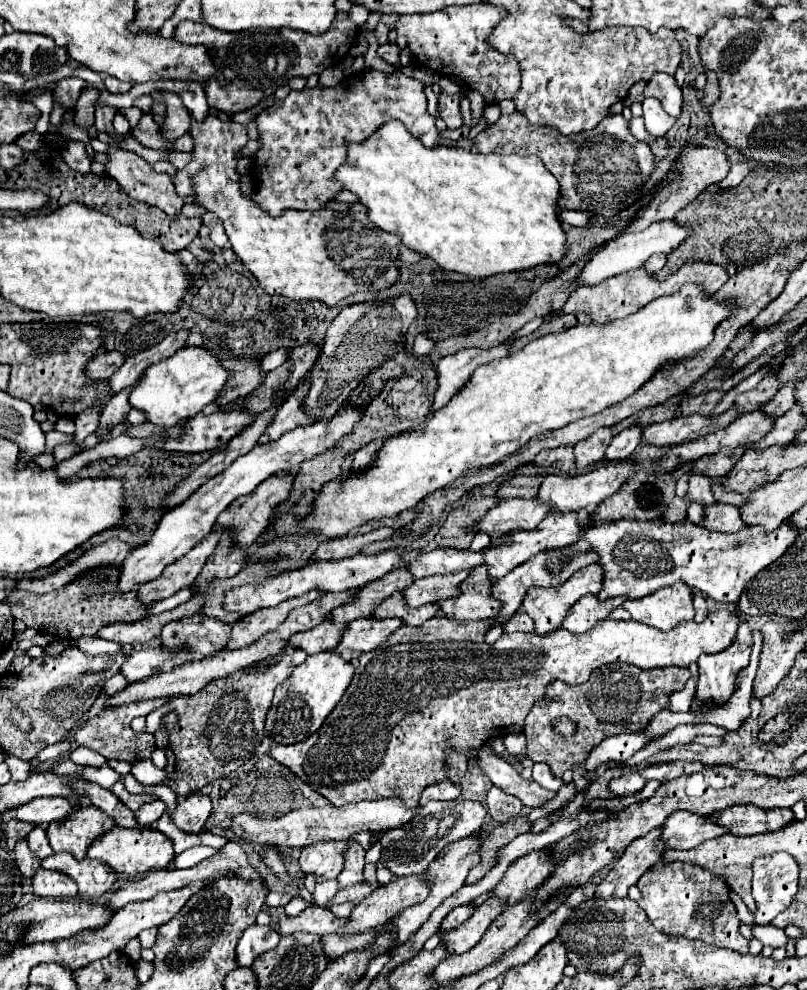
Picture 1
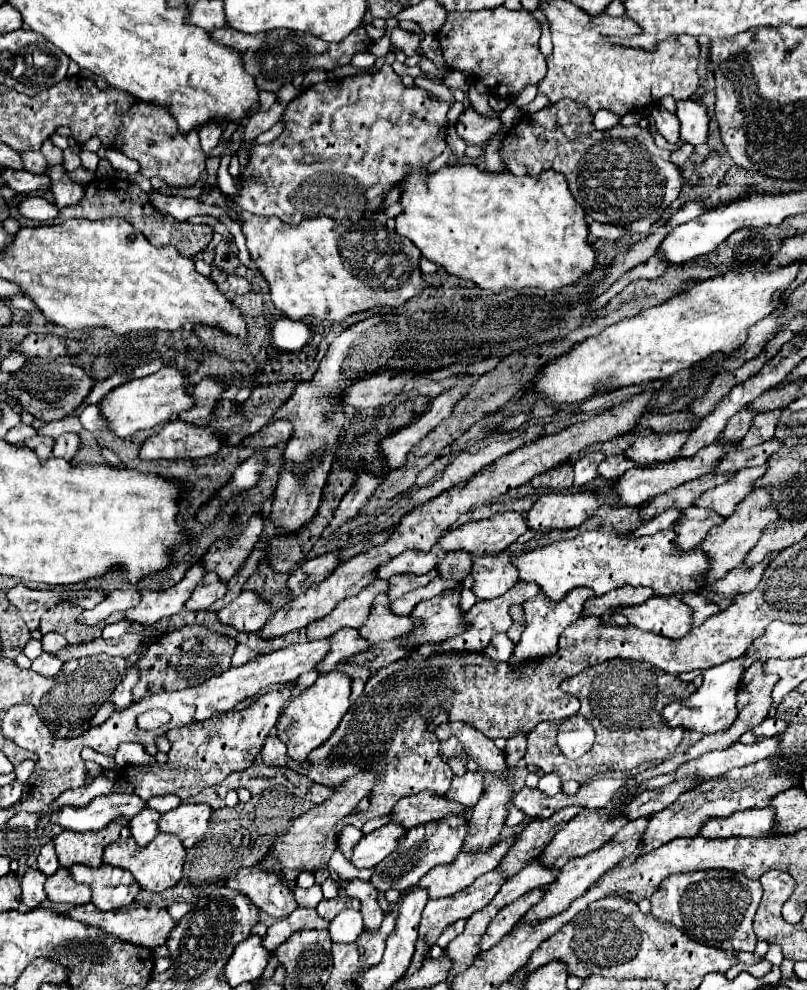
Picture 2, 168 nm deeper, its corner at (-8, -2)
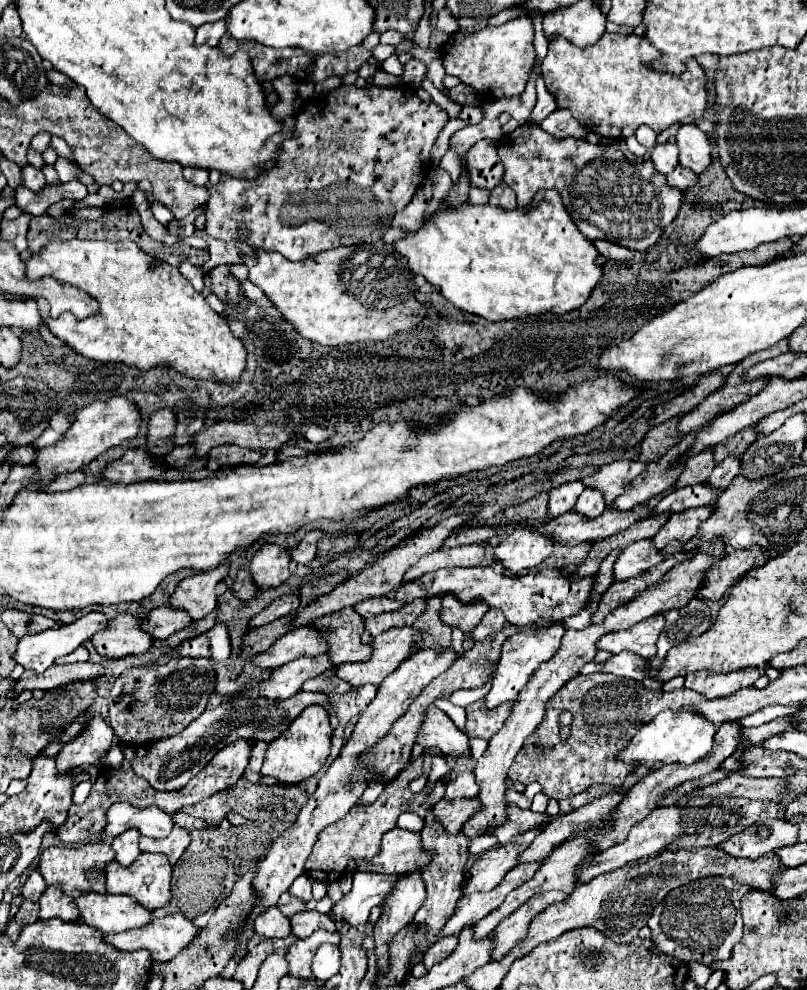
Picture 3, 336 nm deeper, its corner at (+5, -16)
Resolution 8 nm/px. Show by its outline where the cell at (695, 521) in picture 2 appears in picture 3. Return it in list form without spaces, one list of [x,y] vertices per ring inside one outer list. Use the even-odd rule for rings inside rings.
[[[651,538],[645,540],[637,540],[631,546],[627,546],[615,566],[613,566],[613,576],[617,576],[617,580],[627,580],[631,576],[641,576],[643,572],[647,572],[651,566],[663,562],[667,556],[673,556],[675,552],[683,552],[685,544],[683,542],[669,542],[667,548],[657,550]]]

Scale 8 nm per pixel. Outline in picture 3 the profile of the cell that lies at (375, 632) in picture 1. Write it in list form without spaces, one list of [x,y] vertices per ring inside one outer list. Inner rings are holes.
[[[319,654],[319,656],[303,656],[297,658],[277,670],[273,670],[271,678],[261,684],[261,696],[271,698],[271,700],[285,700],[289,696],[297,694],[302,685],[321,674],[323,670],[331,668],[329,654]]]

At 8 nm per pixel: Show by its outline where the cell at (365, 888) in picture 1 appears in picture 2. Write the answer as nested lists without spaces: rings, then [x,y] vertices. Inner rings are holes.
[[[336,896],[332,900],[322,900],[318,906],[316,906],[316,912],[320,914],[320,918],[326,918],[326,920],[334,920],[342,910],[346,908],[352,908],[352,910],[360,910],[360,902],[354,900],[354,898],[348,898],[348,896]]]

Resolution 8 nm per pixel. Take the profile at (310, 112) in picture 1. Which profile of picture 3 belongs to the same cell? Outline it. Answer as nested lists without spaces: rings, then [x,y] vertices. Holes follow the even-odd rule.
[[[341,84],[341,88],[335,88],[327,94],[323,100],[323,107],[317,112],[303,108],[295,114],[295,130],[293,136],[283,140],[279,146],[279,156],[277,156],[277,164],[269,170],[263,170],[261,176],[253,178],[253,180],[239,180],[233,178],[229,174],[221,174],[219,184],[215,184],[209,190],[209,200],[207,200],[207,224],[205,230],[209,236],[219,238],[219,240],[245,240],[249,242],[253,248],[265,248],[265,250],[275,250],[279,254],[283,254],[289,260],[303,260],[309,258],[317,252],[335,248],[335,246],[355,246],[355,244],[371,244],[379,238],[383,238],[383,234],[389,230],[389,220],[393,218],[395,212],[401,212],[405,208],[405,204],[413,198],[415,190],[421,186],[423,178],[427,176],[429,168],[431,168],[431,148],[439,136],[439,132],[443,130],[443,126],[449,122],[449,116],[445,110],[435,104],[435,102],[423,102],[419,100],[415,88],[411,86],[397,86],[397,88],[379,88],[373,86],[371,92],[367,88],[357,88],[355,84],[345,86]],[[239,230],[249,232],[249,236],[241,236]]]

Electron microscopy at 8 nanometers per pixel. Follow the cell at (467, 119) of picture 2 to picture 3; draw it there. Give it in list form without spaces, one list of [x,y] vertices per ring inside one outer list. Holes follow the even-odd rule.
[[[479,140],[465,154],[465,168],[473,186],[493,190],[503,176],[501,160],[493,140]]]

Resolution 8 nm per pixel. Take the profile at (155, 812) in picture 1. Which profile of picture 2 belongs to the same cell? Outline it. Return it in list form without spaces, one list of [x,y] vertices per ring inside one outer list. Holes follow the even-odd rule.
[[[144,808],[130,820],[130,832],[138,846],[146,846],[158,834],[158,818],[160,818],[158,812]]]

